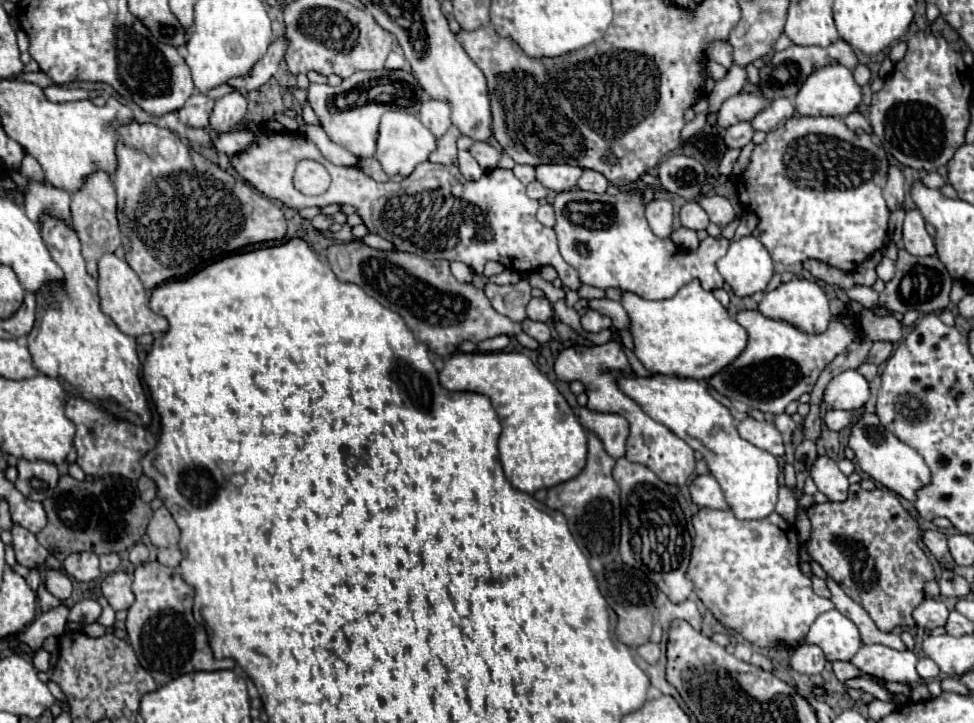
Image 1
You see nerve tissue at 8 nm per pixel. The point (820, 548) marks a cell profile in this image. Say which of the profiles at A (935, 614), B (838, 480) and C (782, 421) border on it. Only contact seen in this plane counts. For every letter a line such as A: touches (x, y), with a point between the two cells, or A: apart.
A: touches (913, 610)
B: touches (842, 501)
C: apart

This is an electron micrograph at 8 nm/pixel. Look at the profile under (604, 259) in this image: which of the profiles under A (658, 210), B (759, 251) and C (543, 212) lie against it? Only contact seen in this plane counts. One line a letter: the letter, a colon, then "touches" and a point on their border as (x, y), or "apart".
A: touches (651, 228)
B: touches (718, 259)
C: touches (553, 213)

